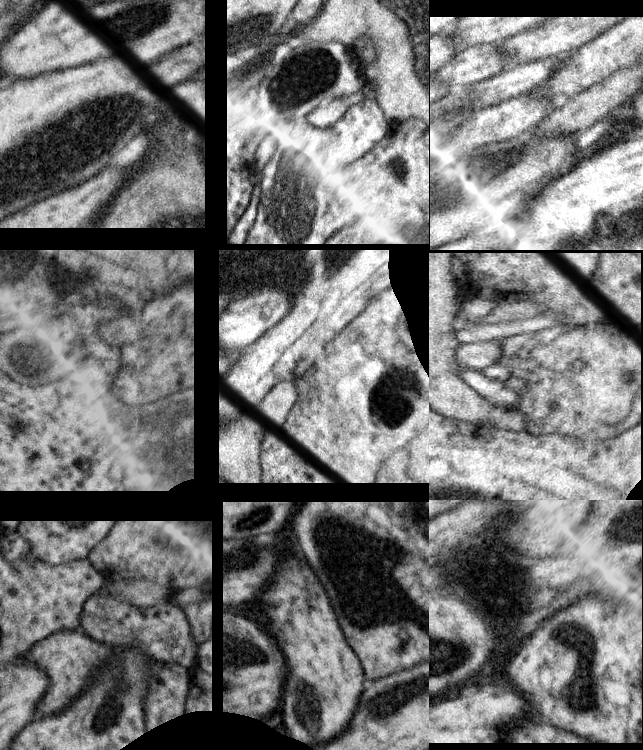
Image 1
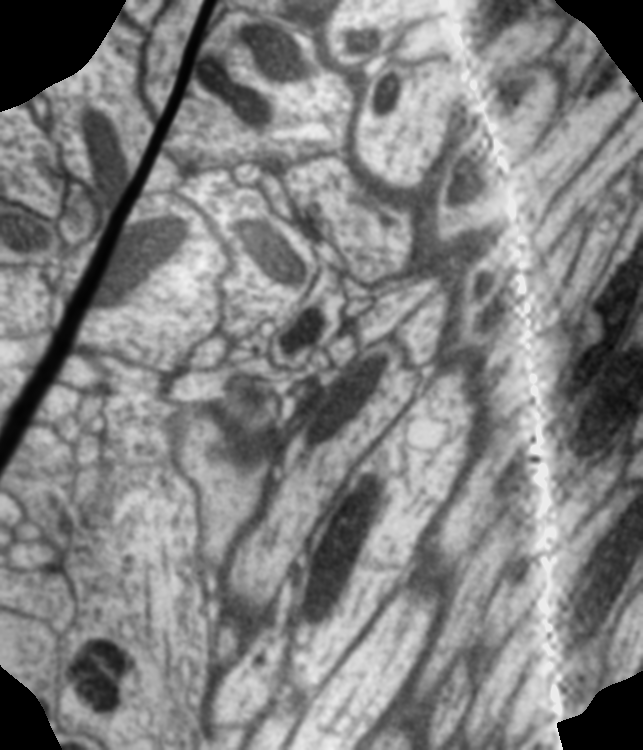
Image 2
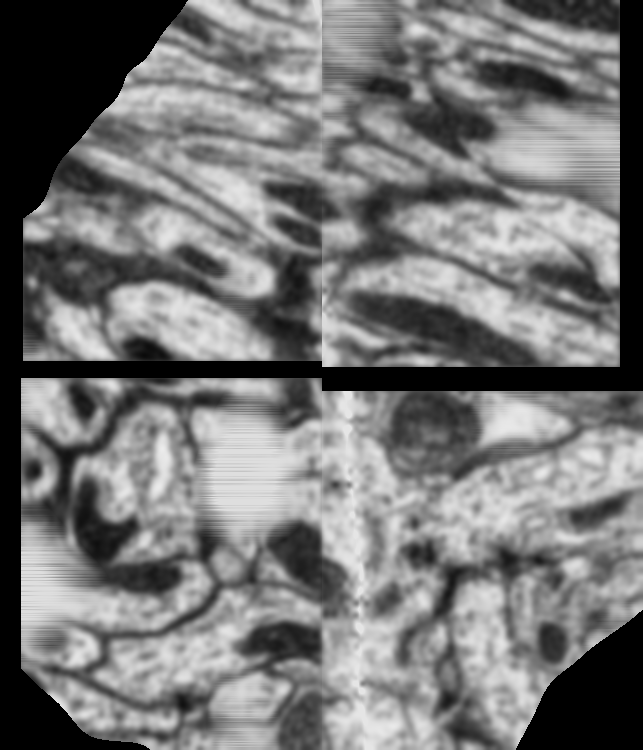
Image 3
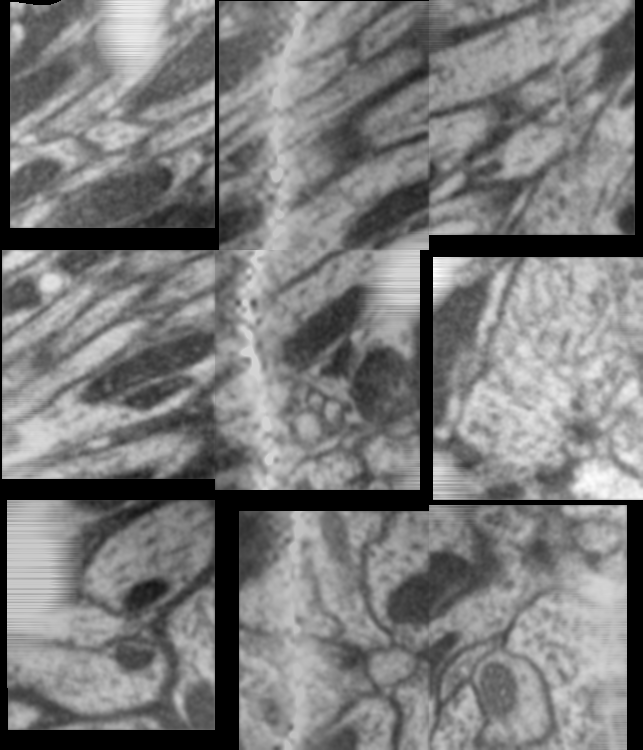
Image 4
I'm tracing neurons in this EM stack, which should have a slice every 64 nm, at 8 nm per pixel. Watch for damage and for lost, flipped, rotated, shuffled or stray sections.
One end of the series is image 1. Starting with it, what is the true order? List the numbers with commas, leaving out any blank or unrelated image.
1, 2, 4, 3

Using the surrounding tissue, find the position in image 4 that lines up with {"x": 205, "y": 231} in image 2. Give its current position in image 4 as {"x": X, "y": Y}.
{"x": 383, "y": 593}

